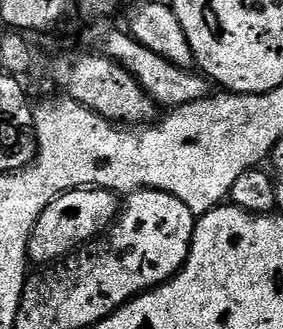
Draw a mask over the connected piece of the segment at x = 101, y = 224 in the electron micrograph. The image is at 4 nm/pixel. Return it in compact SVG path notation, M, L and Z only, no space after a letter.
M86 187L79 191L67 191L53 203L46 205L42 217L34 225L28 242L28 257L33 264L51 265L86 243L105 234L116 222L122 203L113 192L102 187Z

